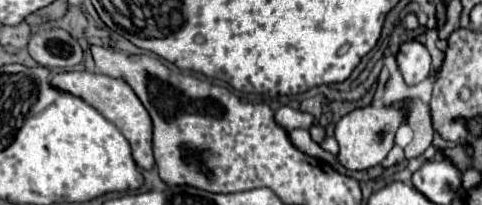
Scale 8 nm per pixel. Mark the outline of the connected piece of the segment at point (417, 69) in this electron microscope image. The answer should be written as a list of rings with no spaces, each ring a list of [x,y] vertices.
[[[406,42],[400,46],[400,52],[396,54],[398,60],[398,68],[404,76],[406,84],[418,84],[424,78],[430,76],[430,54],[426,50],[426,46],[422,46],[420,42]]]

